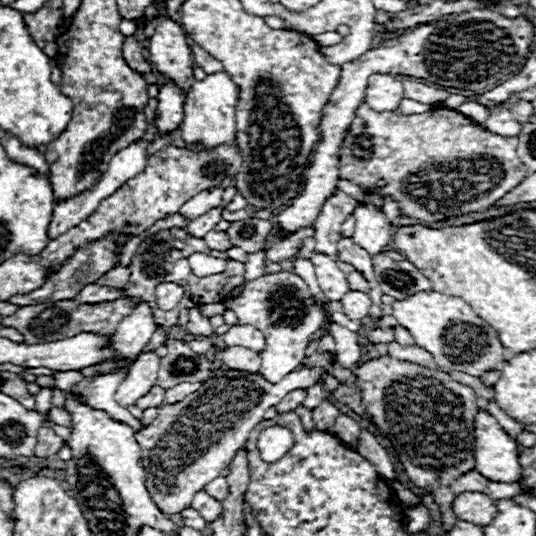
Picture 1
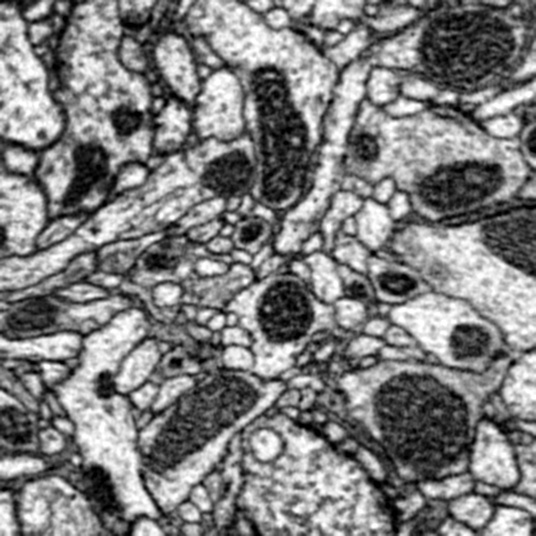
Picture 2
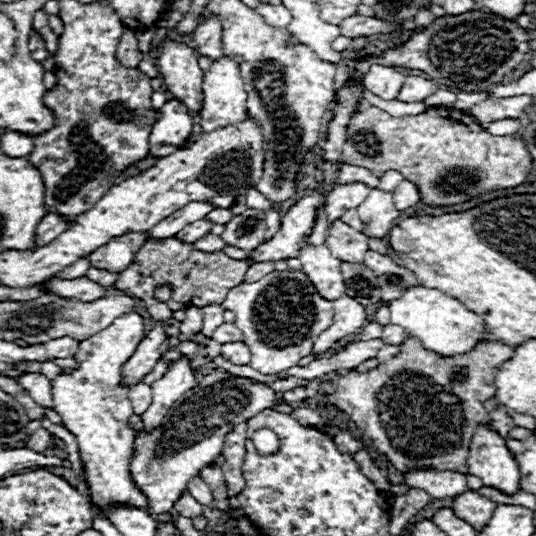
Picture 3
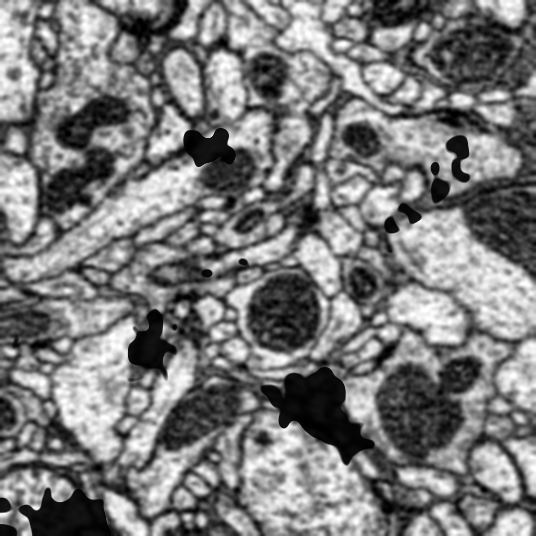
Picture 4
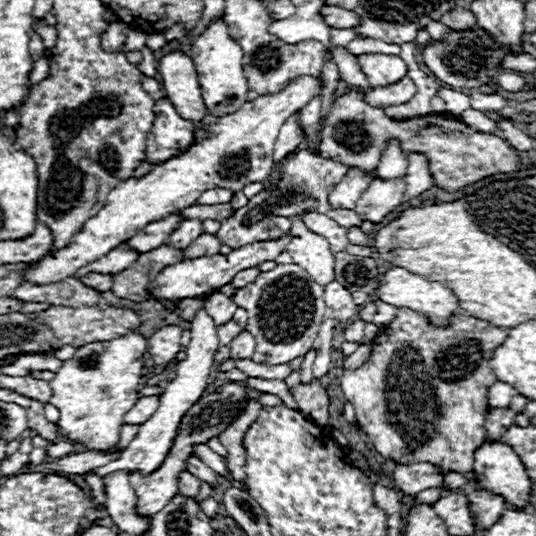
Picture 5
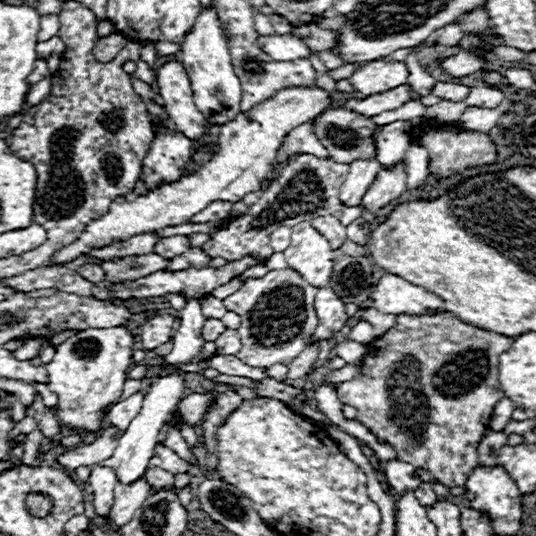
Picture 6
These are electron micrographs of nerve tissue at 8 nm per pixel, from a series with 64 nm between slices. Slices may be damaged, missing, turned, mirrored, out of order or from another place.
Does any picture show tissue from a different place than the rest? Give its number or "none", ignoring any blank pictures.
none

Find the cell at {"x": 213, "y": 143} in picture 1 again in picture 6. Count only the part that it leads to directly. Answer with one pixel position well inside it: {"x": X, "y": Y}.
{"x": 206, "y": 57}

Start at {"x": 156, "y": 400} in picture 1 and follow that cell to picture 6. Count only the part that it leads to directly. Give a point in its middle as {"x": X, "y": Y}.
{"x": 122, "y": 414}

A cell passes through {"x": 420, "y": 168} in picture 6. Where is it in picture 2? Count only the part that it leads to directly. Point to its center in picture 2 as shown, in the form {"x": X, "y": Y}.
{"x": 399, "y": 207}

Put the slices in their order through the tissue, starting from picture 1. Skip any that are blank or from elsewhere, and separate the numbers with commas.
1, 2, 3, 4, 5, 6

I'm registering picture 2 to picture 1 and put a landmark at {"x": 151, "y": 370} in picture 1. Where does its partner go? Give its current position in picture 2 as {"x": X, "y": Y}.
{"x": 147, "y": 365}

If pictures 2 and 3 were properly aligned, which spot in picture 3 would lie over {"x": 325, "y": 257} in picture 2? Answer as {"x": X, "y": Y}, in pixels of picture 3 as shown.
{"x": 328, "y": 256}

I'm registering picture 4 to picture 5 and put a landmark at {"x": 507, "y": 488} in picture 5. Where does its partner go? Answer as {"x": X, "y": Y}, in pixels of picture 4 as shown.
{"x": 503, "y": 496}

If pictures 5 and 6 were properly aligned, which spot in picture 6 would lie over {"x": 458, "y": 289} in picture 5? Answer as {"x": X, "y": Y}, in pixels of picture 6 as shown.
{"x": 457, "y": 298}

